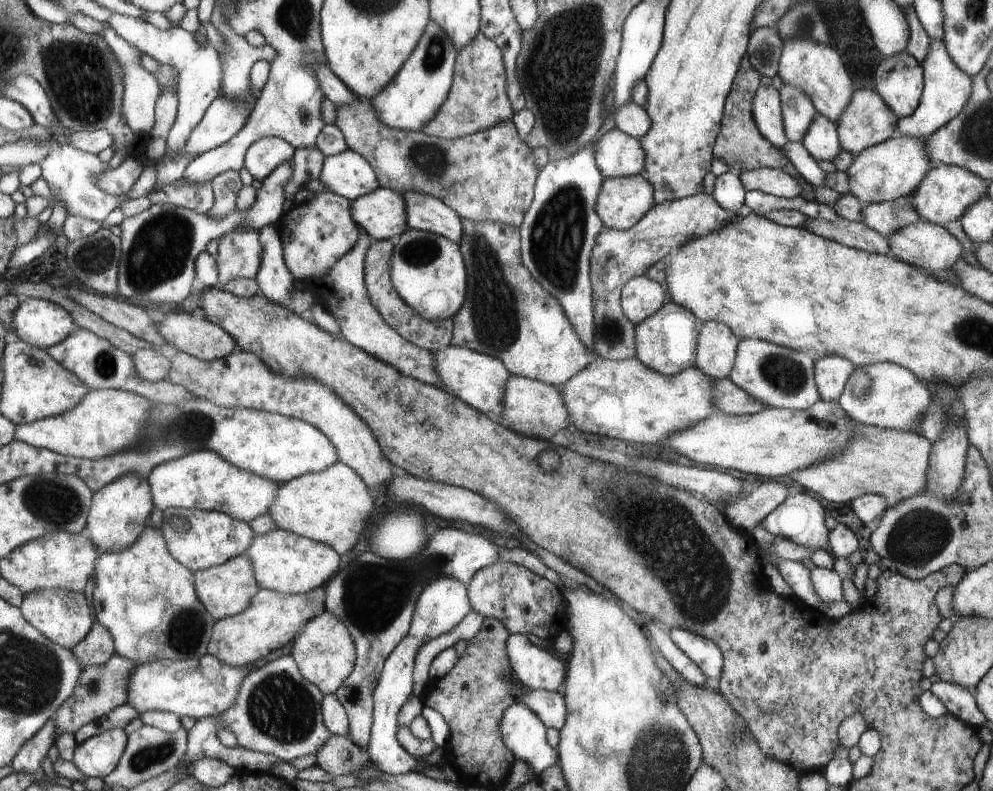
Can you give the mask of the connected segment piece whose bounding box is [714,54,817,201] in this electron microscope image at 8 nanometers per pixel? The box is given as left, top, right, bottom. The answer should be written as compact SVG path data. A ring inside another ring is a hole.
M744 56L739 67L738 76L732 86L731 93L728 94L726 109L723 111L722 126L719 135L715 141L714 158L723 159L729 166L736 171L755 170L763 167L779 169L786 172L800 184L800 193L802 199L806 201L816 201L815 195L817 188L809 184L792 165L787 158L784 150L770 143L760 132L759 127L754 122L754 112L752 111L754 94L758 90L760 74L752 67L750 60Z

